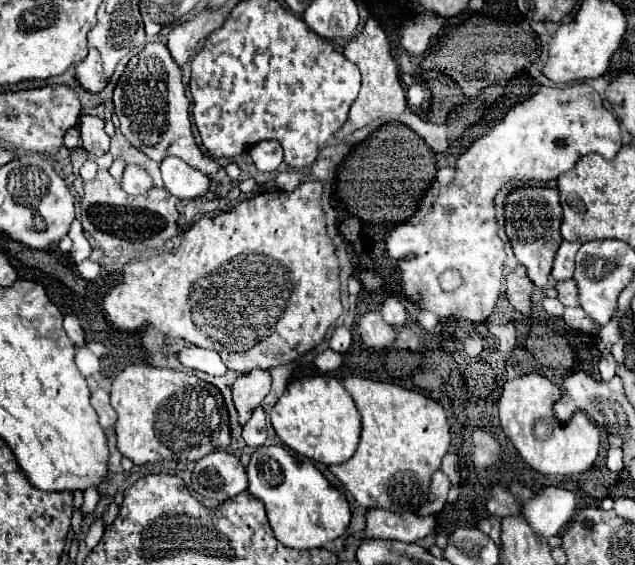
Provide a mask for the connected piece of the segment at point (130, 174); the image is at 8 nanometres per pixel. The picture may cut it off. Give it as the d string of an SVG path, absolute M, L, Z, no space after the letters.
M128 165L124 169L124 177L122 177L122 189L130 195L140 195L140 193L146 193L148 189L152 187L152 179L150 175L136 167L136 165Z

